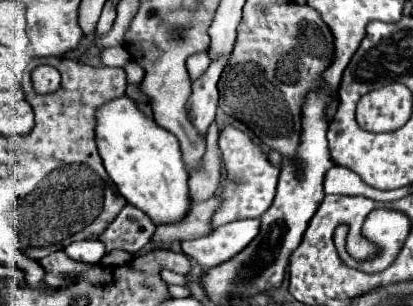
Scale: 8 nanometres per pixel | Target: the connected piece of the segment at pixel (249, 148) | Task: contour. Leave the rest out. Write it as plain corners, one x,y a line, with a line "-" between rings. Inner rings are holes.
227,125
219,131
219,147
227,161
227,181
221,191
221,201
217,211
211,217
211,227
231,223
237,219
261,217
275,199
279,169
269,161
263,147
253,141
253,137
233,125

